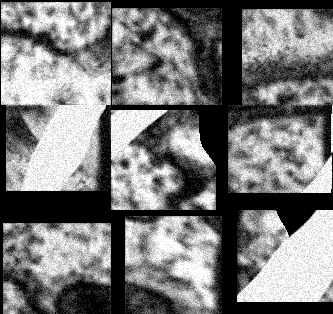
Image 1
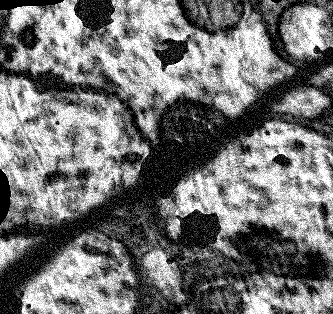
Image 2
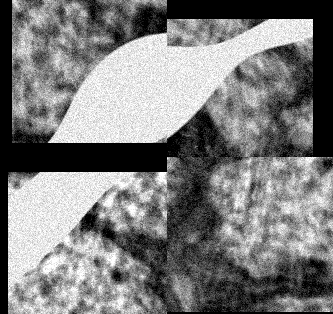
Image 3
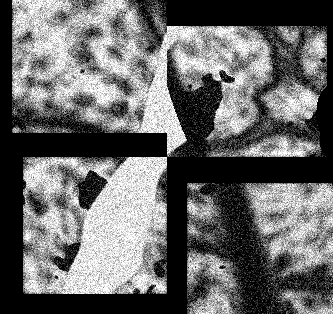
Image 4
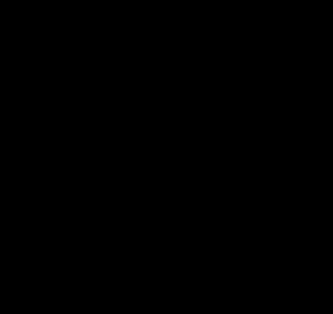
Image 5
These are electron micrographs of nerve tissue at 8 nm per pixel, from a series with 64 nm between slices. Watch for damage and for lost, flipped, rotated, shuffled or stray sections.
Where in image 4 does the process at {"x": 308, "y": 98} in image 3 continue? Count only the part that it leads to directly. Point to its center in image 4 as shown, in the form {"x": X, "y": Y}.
{"x": 294, "y": 103}

